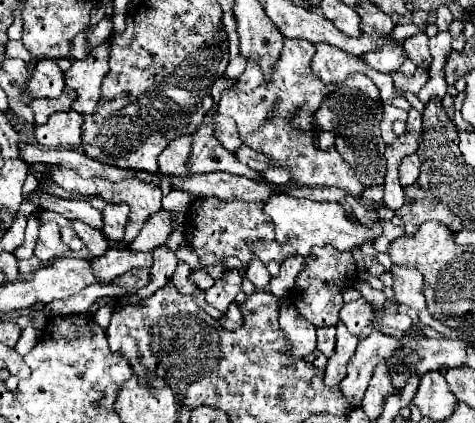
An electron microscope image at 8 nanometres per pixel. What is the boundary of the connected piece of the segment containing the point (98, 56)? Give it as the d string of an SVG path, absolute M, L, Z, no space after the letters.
M110 39L98 45L84 61L72 61L72 67L64 73L66 85L78 93L72 109L82 114L94 113L100 101L100 83L108 73Z

